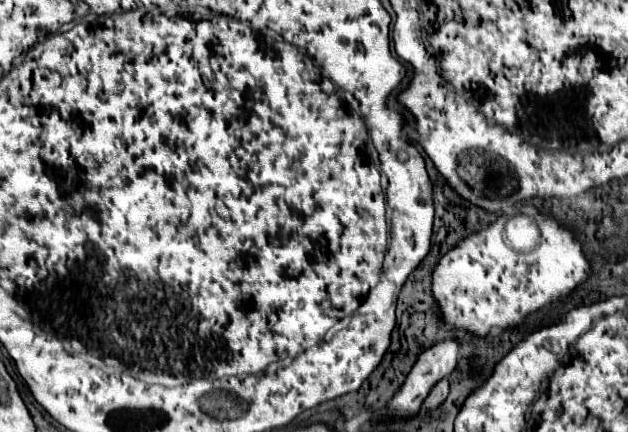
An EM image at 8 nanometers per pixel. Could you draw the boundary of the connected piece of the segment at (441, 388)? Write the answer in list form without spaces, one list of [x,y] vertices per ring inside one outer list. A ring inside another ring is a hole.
[[[441,379],[441,381],[431,389],[429,397],[425,399],[425,407],[427,407],[427,409],[439,407],[439,405],[447,399],[447,395],[449,395],[449,381],[447,381],[447,379]]]

